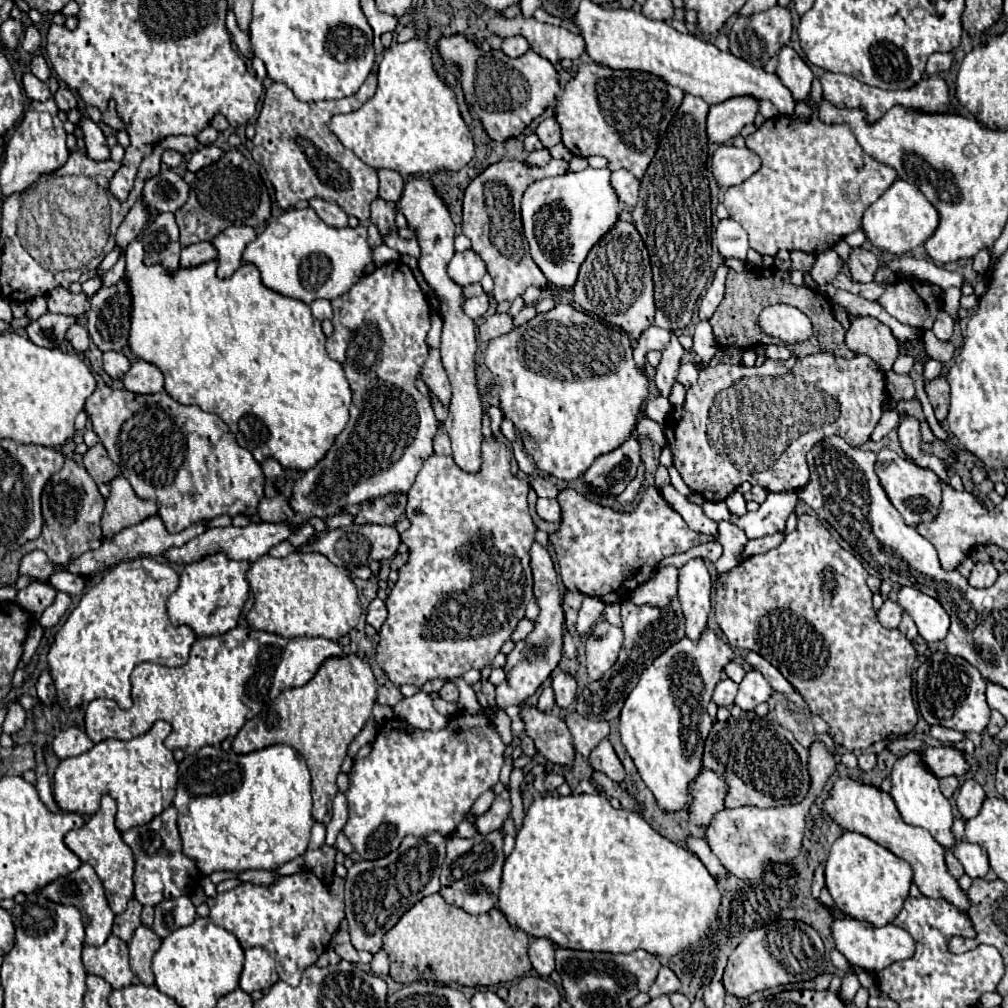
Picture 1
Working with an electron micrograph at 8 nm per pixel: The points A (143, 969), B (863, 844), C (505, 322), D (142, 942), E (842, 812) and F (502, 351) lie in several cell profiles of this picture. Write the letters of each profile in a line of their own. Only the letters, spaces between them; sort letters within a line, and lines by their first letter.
A D
B
C
E
F

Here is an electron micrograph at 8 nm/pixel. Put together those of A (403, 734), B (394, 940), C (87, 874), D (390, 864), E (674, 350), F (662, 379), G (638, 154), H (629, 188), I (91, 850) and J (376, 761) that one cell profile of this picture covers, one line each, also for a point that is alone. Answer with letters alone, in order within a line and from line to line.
A J
B
C
D
E F
G
H
I

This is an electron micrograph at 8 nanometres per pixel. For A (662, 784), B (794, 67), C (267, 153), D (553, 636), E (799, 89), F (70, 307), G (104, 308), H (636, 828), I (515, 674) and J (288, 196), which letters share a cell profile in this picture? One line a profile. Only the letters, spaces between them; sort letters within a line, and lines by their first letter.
A
B E
C J
D I
F
G
H

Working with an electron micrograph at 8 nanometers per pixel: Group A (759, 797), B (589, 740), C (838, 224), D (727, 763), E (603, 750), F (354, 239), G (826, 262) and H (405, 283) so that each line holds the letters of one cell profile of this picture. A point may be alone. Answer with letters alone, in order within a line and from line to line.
A D
B
C
E
F
G
H

